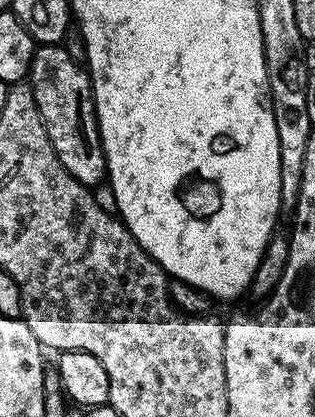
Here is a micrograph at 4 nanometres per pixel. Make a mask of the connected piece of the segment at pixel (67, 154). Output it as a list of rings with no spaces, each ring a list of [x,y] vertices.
[[[63,45],[36,46],[29,82],[41,121],[45,121],[45,133],[49,133],[49,141],[53,141],[57,161],[61,161],[81,185],[94,189],[107,179],[107,162],[101,145],[91,76],[86,66],[80,60],[78,63],[65,48]]]

